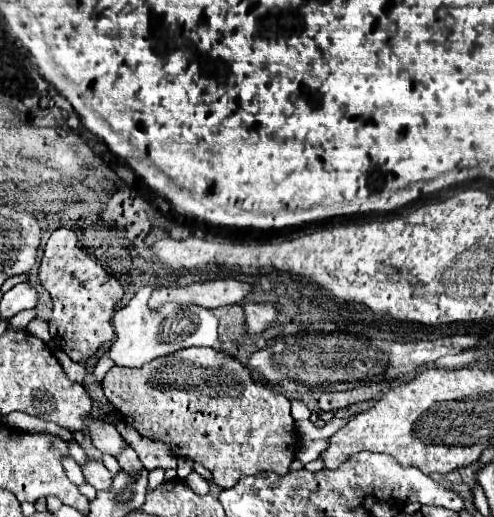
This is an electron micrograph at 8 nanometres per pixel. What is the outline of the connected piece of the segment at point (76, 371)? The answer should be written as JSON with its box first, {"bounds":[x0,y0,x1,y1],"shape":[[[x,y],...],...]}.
{"bounds":[55,350,85,384],"shape":[[[57,350],[57,352],[55,352],[55,356],[57,356],[59,364],[63,366],[63,370],[67,372],[67,376],[69,376],[71,380],[75,380],[75,382],[81,382],[81,384],[83,384],[83,378],[85,378],[85,366],[81,366],[81,364],[73,362],[73,360],[71,360],[65,352],[61,352],[61,350]]]}

